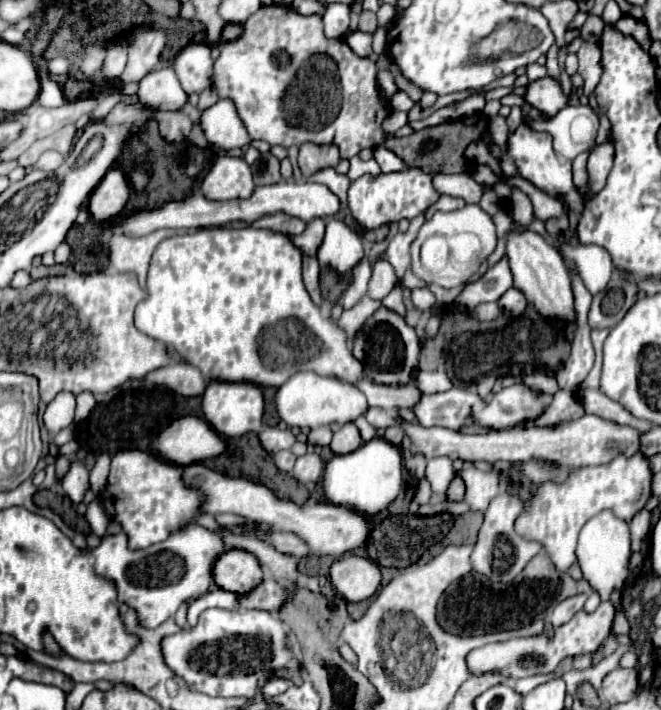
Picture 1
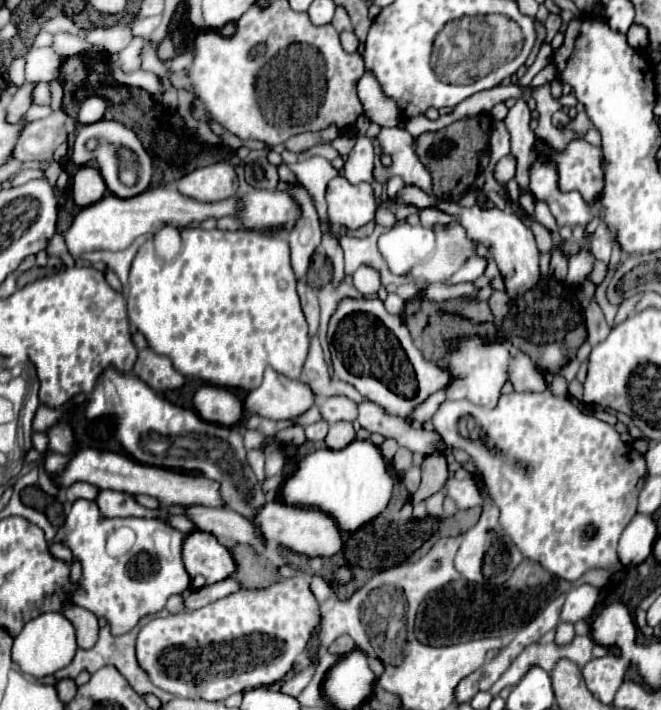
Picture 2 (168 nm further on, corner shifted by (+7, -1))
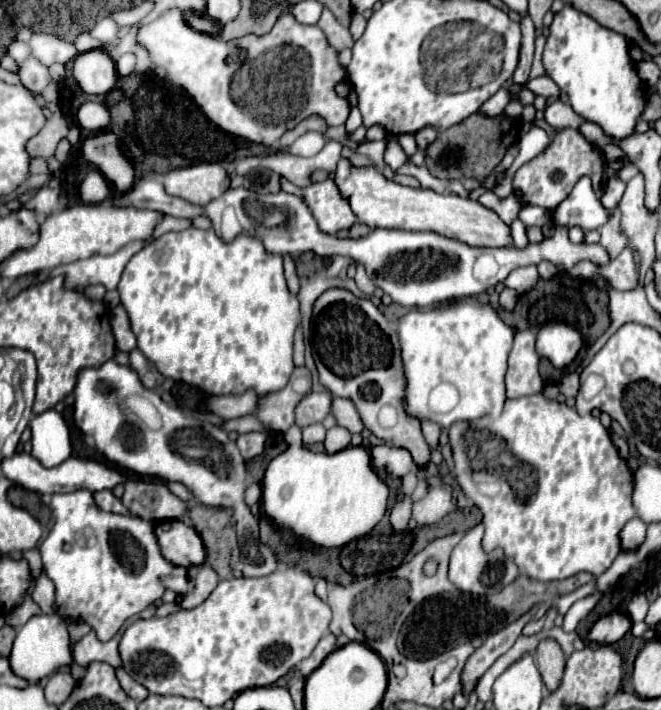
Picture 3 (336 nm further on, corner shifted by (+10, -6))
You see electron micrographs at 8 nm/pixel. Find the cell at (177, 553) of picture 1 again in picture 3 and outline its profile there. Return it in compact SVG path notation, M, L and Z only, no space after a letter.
M90 490L52 494L50 508L52 526L48 536L40 542L38 550L42 554L44 572L56 586L56 612L64 620L68 616L70 620L82 620L90 624L98 640L110 640L130 616L142 612L146 606L162 598L166 588L160 584L160 576L168 576L174 566L160 554L160 546L156 544L156 536L152 532L154 524L148 524L140 518L100 510Z

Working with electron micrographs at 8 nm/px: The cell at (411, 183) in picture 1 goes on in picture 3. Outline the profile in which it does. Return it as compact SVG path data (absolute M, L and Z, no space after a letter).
M284 180L282 190L300 196L306 202L318 222L318 228L324 234L336 235L338 230L350 228L356 220L356 216L352 216L352 210L348 208L348 200L340 200L340 192L336 192L334 180L316 182L304 188Z

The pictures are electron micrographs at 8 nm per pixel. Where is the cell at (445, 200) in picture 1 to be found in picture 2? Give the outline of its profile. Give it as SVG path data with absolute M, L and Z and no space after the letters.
M433 205L433 207L421 209L419 219L421 219L421 225L423 225L423 227L431 227L431 225L435 225L435 223L451 223L453 215L445 213L445 211L441 211L437 205Z

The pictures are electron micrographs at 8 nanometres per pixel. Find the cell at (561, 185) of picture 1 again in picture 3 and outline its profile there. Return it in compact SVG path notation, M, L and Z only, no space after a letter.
M584 176L584 186L574 186L572 194L560 204L560 208L556 208L552 218L554 224L558 226L566 226L566 228L580 226L588 232L604 226L610 214L612 210L602 206L600 198L592 190L590 178Z

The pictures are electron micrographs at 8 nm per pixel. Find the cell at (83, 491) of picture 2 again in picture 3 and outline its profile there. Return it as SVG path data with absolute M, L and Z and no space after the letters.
M100 490L94 492L94 500L96 504L106 510L106 512L114 512L114 514L128 514L128 510L124 508L124 504L110 492L110 490Z

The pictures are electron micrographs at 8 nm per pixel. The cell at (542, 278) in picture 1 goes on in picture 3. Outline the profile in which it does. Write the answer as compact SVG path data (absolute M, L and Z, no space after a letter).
M348 158L340 160L334 182L340 196L348 200L354 216L372 230L430 230L472 246L512 246L510 228L496 216L496 212L484 208L476 200L460 198L456 194L438 194L426 188L408 188L394 180L386 180L374 166L354 166Z

